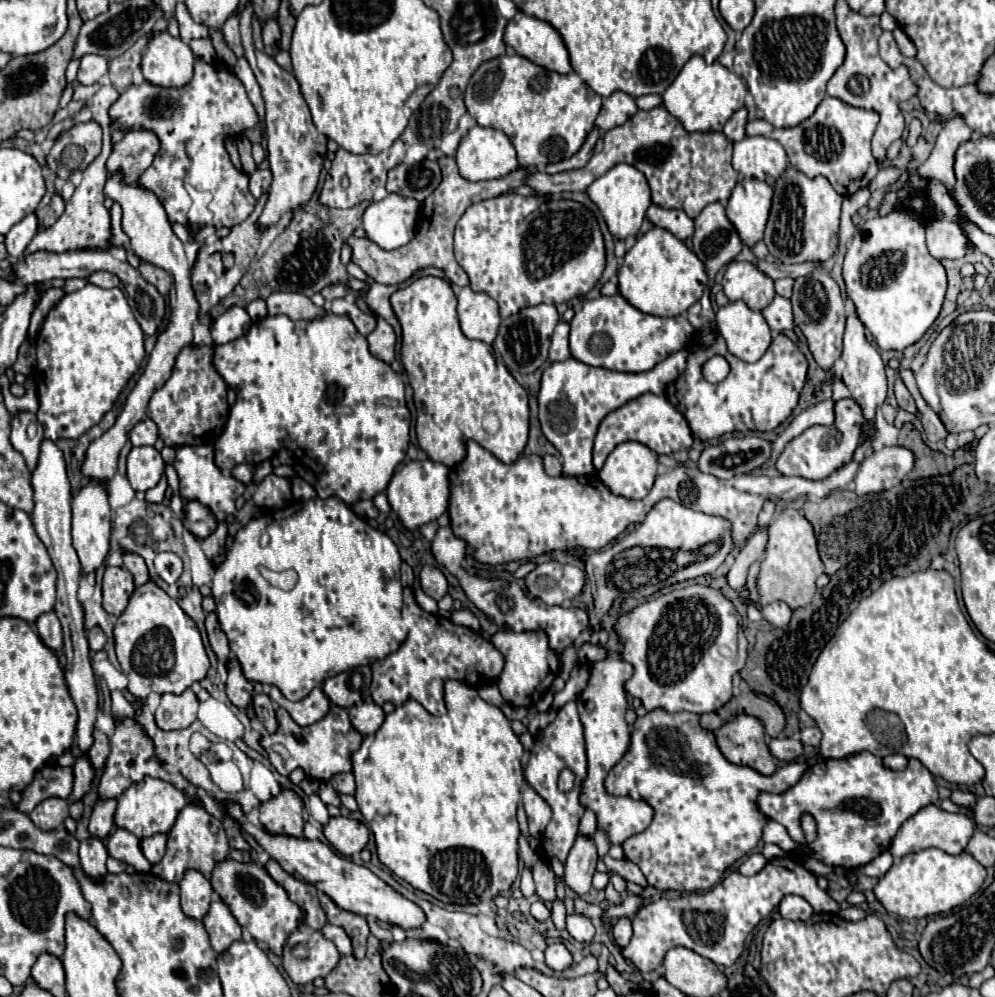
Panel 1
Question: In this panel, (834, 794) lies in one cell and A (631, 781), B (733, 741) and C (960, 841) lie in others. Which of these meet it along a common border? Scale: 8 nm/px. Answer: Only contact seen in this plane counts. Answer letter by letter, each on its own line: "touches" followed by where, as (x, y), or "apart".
A: touches (776, 792)
B: apart
C: touches (906, 820)

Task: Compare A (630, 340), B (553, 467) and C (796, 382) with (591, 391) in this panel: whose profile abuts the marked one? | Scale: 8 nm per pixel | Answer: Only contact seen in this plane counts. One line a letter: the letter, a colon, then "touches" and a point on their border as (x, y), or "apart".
A: touches (622, 371)
B: touches (562, 465)
C: touches (680, 373)

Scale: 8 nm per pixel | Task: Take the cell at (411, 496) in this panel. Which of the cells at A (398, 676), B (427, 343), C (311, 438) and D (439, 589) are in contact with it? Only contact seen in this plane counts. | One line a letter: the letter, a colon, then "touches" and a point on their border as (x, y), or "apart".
A: apart
B: touches (438, 462)
C: touches (392, 475)
D: apart

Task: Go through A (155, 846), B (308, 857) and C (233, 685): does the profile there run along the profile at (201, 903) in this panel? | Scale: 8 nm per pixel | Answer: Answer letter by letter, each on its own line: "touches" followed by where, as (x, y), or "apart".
A: apart
B: apart
C: apart

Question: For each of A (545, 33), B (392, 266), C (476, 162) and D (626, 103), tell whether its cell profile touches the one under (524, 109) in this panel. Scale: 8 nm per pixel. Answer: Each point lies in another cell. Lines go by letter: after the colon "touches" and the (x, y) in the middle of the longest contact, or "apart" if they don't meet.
A: touches (542, 66)
B: touches (531, 166)
C: touches (508, 138)
D: touches (598, 111)

